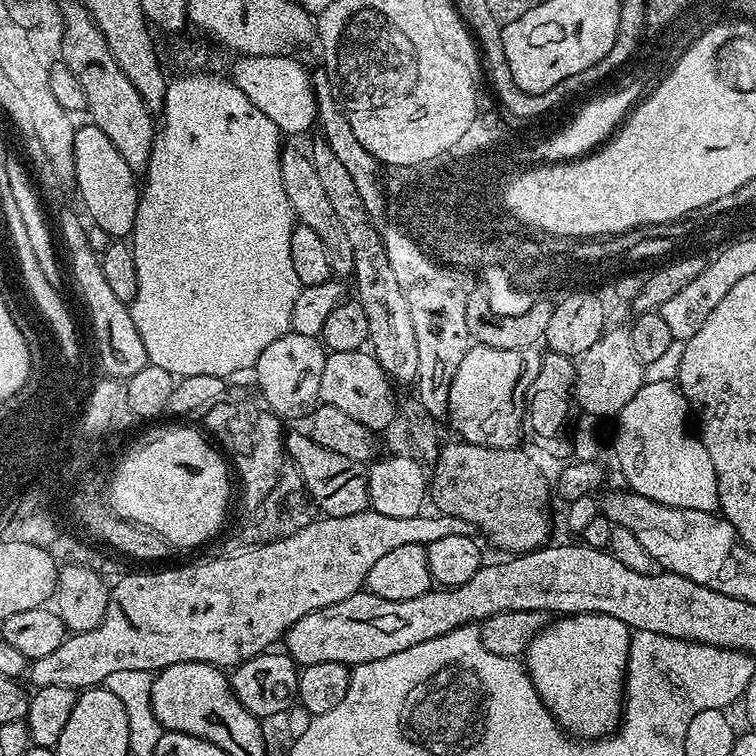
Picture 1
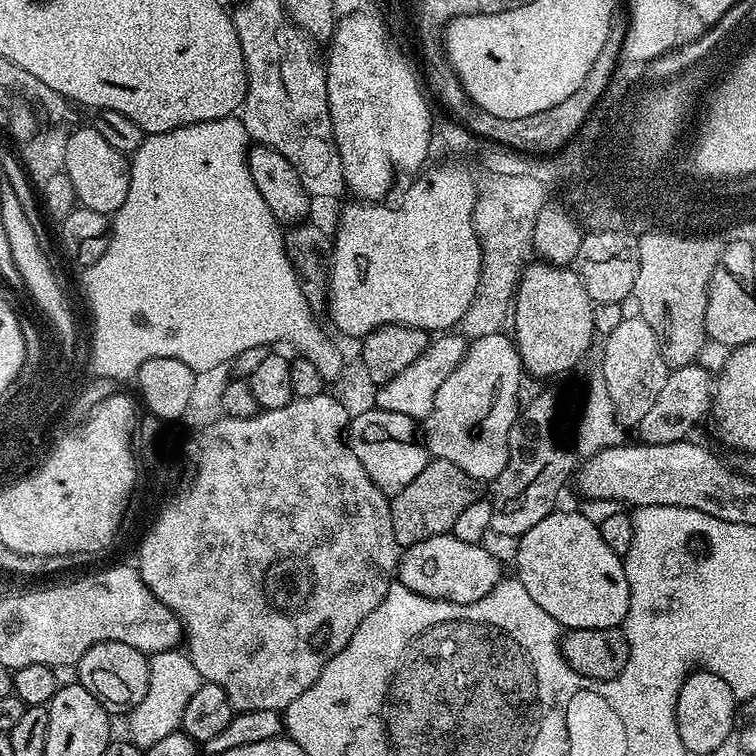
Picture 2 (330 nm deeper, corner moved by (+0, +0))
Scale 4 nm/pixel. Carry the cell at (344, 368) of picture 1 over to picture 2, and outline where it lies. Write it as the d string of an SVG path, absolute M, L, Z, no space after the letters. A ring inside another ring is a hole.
M440 334L429 343L428 349L413 364L406 366L402 374L390 378L390 382L379 385L376 390L375 407L382 410L394 410L394 414L406 414L411 420L422 422L434 410L434 398L442 387L442 382L454 374L462 362L469 341L460 334Z

